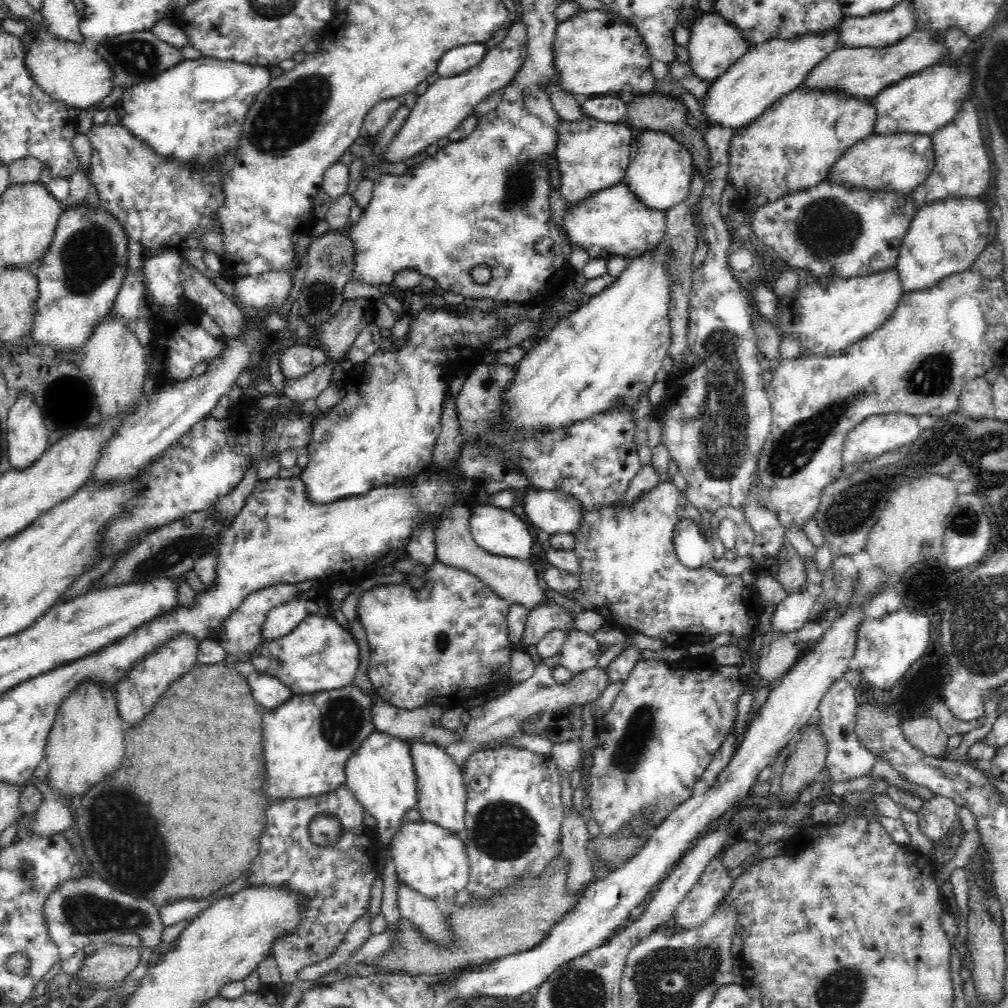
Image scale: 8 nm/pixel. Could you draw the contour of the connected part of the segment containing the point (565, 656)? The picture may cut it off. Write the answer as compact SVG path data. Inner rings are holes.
M577 629L566 633L566 640L552 662L565 666L573 674L596 665L601 654L599 642L592 634Z

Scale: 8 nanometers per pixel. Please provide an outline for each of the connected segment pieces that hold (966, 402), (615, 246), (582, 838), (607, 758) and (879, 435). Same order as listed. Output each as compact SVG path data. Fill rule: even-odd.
M979 377L964 385L956 411L972 419L989 418L992 406L991 385L983 377Z
M626 183L600 189L578 208L564 214L562 224L574 244L586 249L593 258L616 257L632 260L653 250L666 234L666 210L646 207Z
M574 809L564 811L561 824L562 857L567 863L566 886L569 892L578 892L594 878L591 858L587 852L589 830L587 820Z
M710 656L687 658L673 663L659 661L654 658L640 658L636 660L636 664L630 670L630 676L626 678L626 682L624 682L622 690L620 690L618 696L615 698L610 712L597 725L596 736L598 737L598 741L597 747L594 750L594 764L590 769L590 783L592 783L592 790L590 790L590 794L592 795L591 811L604 837L616 834L622 828L622 824L626 824L628 820L633 819L642 810L645 810L649 814L650 819L653 820L653 824L659 825L671 812L674 812L674 809L679 804L689 800L695 794L696 790L699 789L700 779L706 767L711 764L716 752L724 743L737 716L737 701L743 692L744 683L745 679L740 676L740 664L720 665Z
M892 412L884 415L868 416L846 434L842 446L842 462L845 468L848 468L850 464L861 464L862 462L868 462L868 460L874 460L876 456L909 445L918 438L920 432L922 432L922 429L914 415Z

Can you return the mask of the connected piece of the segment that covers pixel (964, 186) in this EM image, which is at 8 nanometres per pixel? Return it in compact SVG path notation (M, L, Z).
M970 100L962 104L948 124L931 134L935 167L929 177L915 188L913 199L918 206L950 196L967 196L972 199L980 197L993 176L990 155L981 134L978 109Z

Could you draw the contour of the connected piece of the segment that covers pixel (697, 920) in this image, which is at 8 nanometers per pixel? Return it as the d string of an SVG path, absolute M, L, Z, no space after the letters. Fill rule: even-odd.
M724 854L710 860L707 868L696 880L686 898L676 907L672 925L690 929L698 927L713 915L714 908L732 888L732 879L724 867Z

